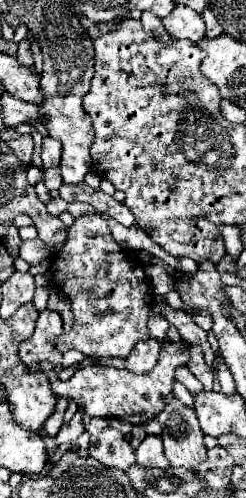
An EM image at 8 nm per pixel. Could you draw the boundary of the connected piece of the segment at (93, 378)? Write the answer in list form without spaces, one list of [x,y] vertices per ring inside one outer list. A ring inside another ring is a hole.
[[[163,341],[159,361],[153,371],[145,375],[135,375],[125,369],[115,369],[115,367],[93,367],[87,365],[79,371],[69,381],[61,381],[57,377],[57,371],[49,363],[39,363],[29,367],[33,369],[43,369],[49,375],[51,387],[55,395],[63,395],[73,399],[87,415],[91,417],[109,417],[109,419],[121,419],[131,425],[143,425],[151,419],[155,419],[167,405],[173,401],[173,383],[175,383],[175,369],[185,367],[189,363],[189,343],[187,341]]]

